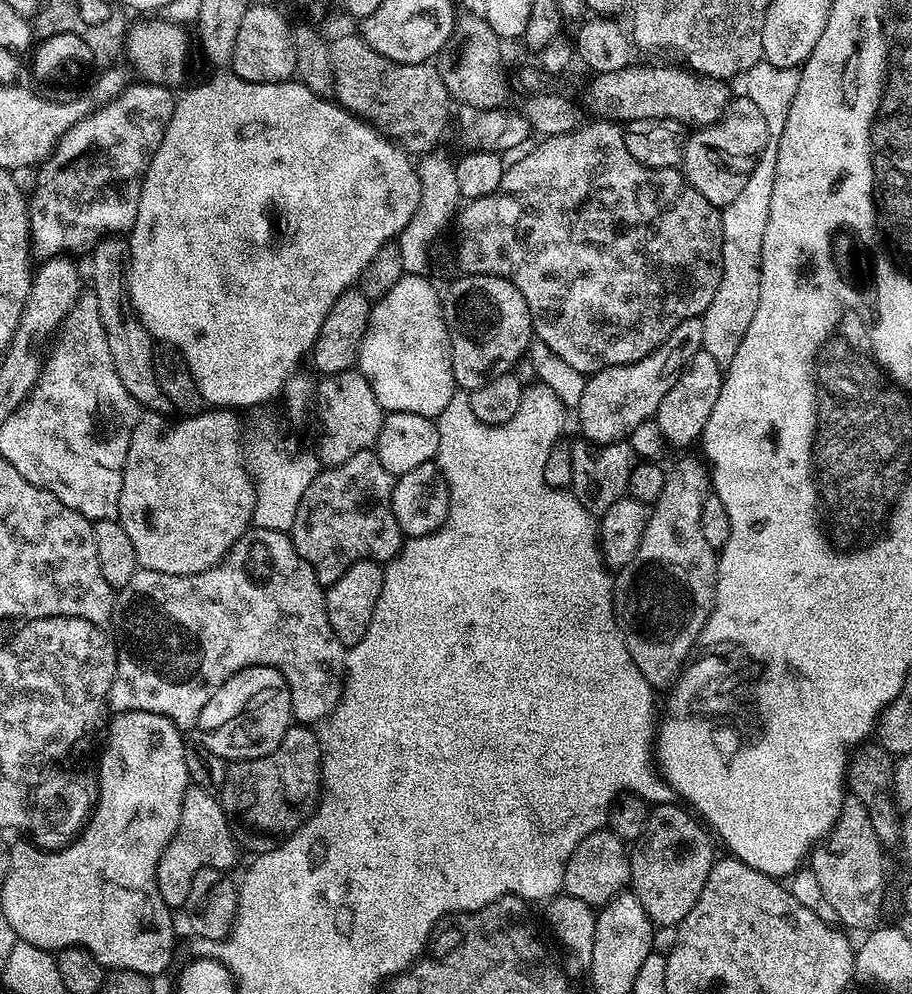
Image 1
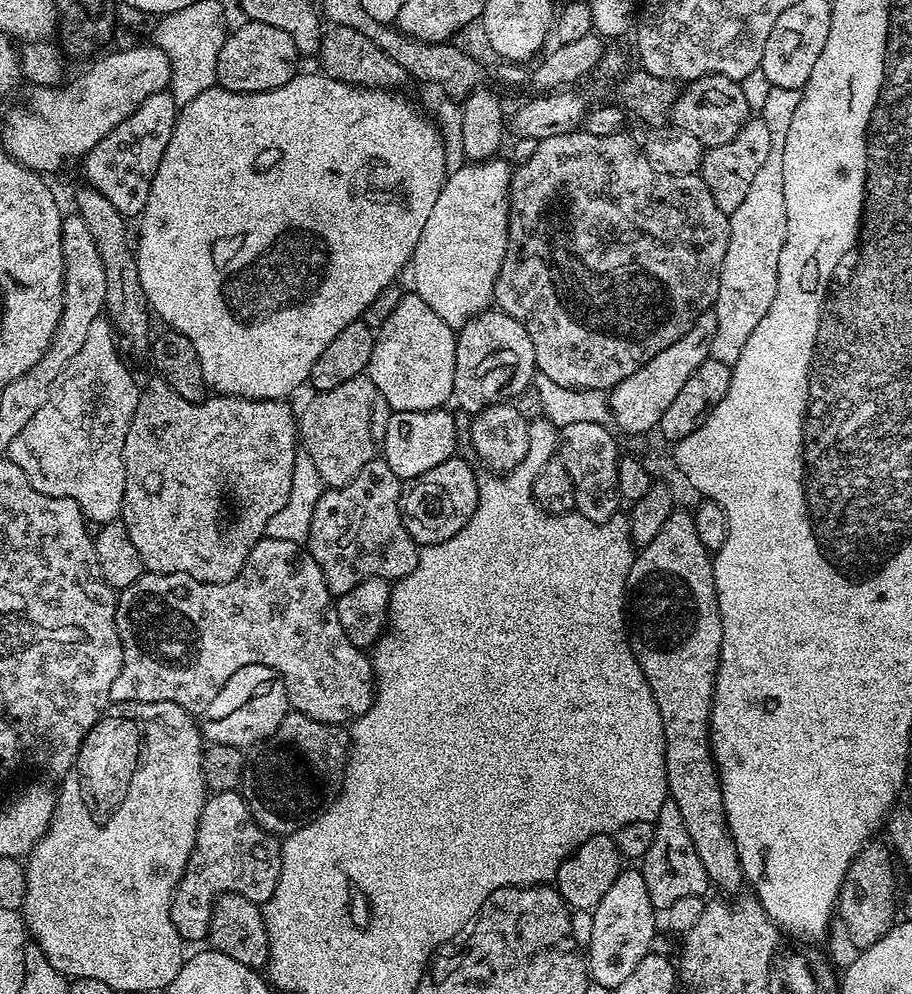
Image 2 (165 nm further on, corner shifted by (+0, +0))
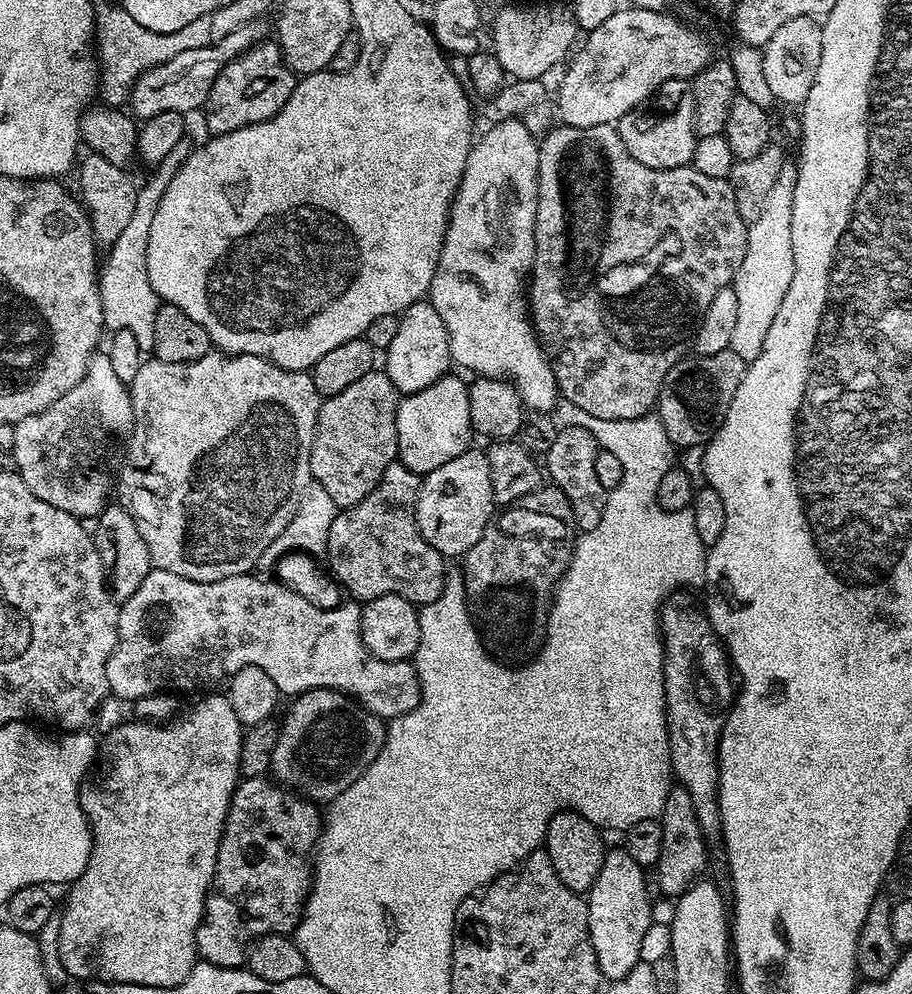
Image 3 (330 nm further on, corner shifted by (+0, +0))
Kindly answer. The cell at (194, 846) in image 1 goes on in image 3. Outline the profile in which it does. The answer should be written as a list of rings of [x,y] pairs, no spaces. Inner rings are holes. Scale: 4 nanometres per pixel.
[[[267,775],[250,776],[241,779],[236,785],[228,817],[224,823],[224,833],[220,839],[220,849],[216,859],[216,873],[212,879],[212,886],[208,890],[208,897],[204,903],[204,917],[200,919],[200,925],[196,931],[196,954],[203,963],[214,966],[226,966],[227,968],[241,967],[248,959],[248,950],[262,936],[273,934],[295,933],[300,915],[304,913],[304,901],[312,890],[312,878],[314,875],[314,853],[316,843],[320,840],[320,829],[322,827],[322,812],[313,801],[303,799],[293,794],[289,789],[279,785]]]

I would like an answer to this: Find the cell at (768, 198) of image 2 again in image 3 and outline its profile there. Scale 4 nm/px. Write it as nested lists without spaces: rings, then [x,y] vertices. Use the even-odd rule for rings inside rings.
[[[792,174],[780,176],[774,182],[766,198],[766,206],[762,206],[762,214],[758,214],[758,218],[754,218],[754,222],[748,225],[746,254],[730,285],[734,294],[738,294],[738,318],[728,346],[745,362],[762,354],[766,333],[778,315],[782,298],[786,298],[786,290],[790,290],[790,281],[794,279],[794,246],[790,238],[790,222],[794,222],[795,185],[796,177]]]

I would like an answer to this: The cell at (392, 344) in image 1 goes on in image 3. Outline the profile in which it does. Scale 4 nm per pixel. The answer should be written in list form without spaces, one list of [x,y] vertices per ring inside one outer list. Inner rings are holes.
[[[427,299],[409,306],[405,312],[399,313],[399,318],[398,334],[394,334],[394,342],[390,342],[386,350],[388,377],[401,394],[426,390],[426,386],[449,375],[448,364],[453,363],[453,358],[448,331],[438,310],[434,310],[434,306]]]

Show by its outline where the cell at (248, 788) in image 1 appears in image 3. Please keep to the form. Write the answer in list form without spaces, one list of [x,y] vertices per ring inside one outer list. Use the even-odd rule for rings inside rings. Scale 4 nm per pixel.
[[[319,688],[301,692],[291,701],[288,713],[280,720],[278,742],[272,755],[271,779],[291,790],[295,795],[315,802],[320,806],[332,803],[346,786],[350,786],[378,758],[388,733],[385,721],[375,716],[370,709],[357,702],[353,697],[336,692],[333,688]]]

